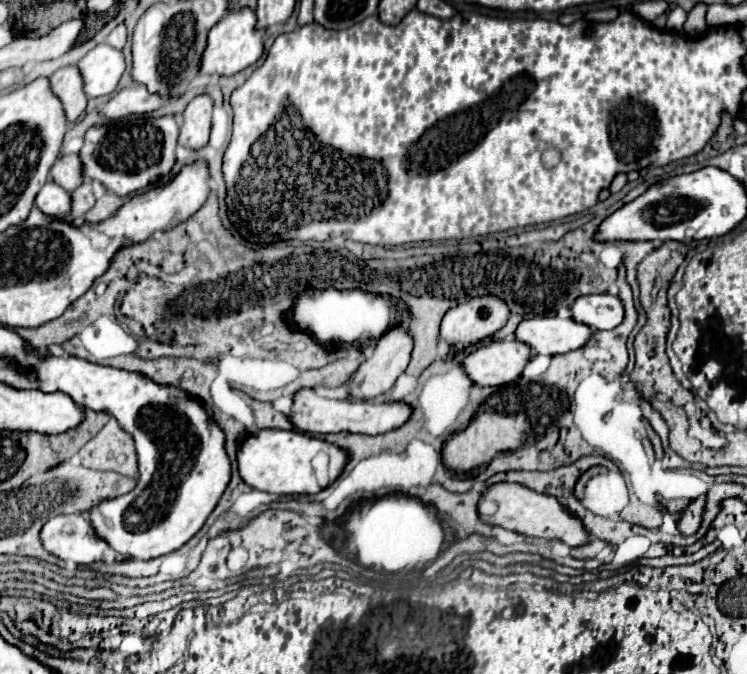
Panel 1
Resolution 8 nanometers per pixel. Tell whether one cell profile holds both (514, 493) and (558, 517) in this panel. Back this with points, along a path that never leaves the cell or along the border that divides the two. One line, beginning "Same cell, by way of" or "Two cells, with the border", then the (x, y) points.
Same cell, by way of (534, 515)

